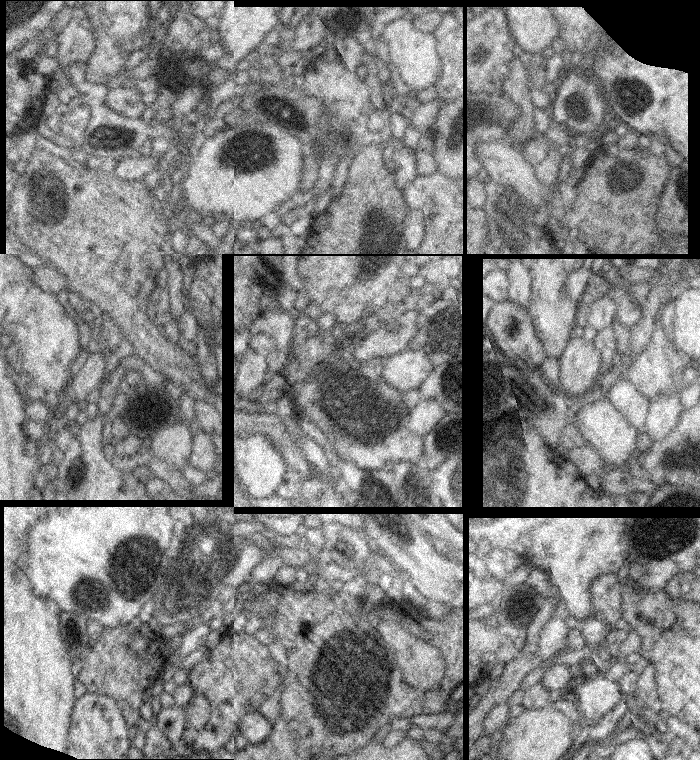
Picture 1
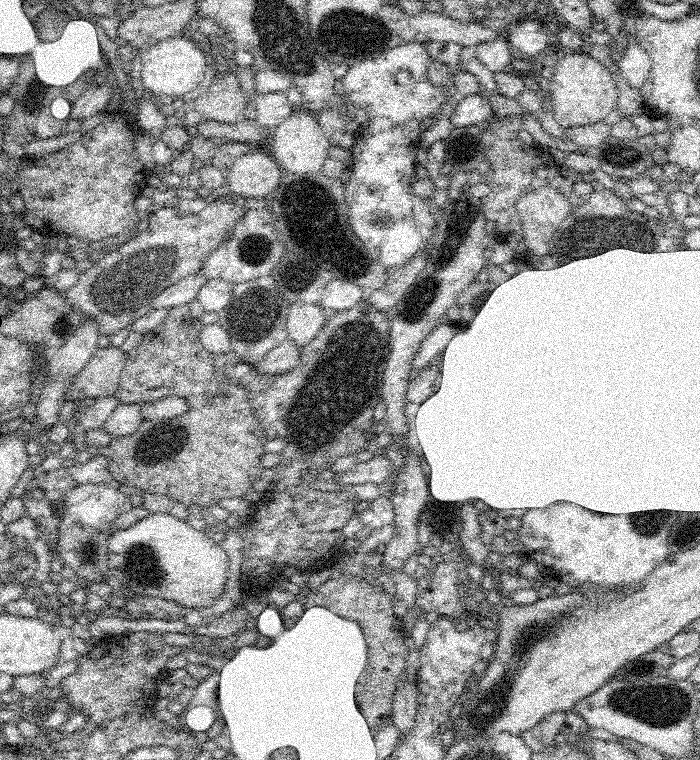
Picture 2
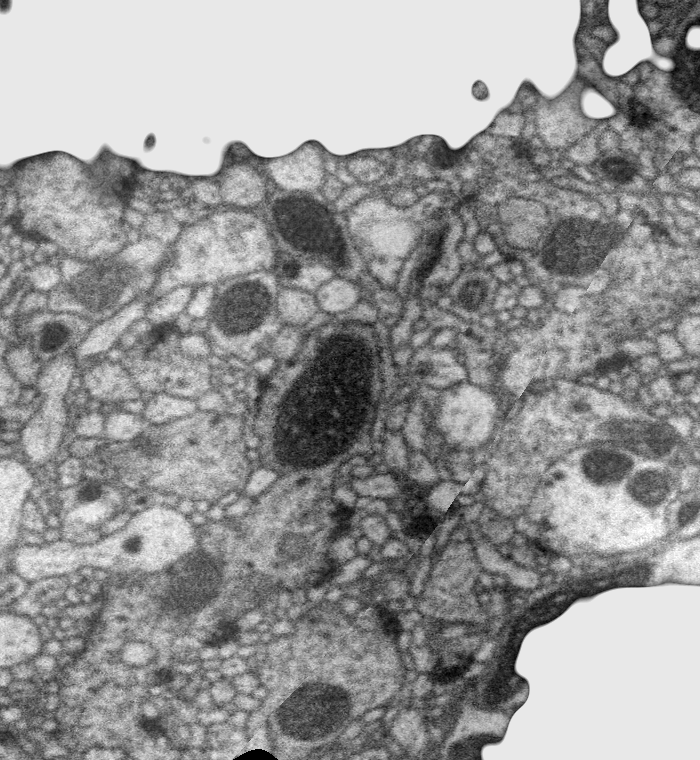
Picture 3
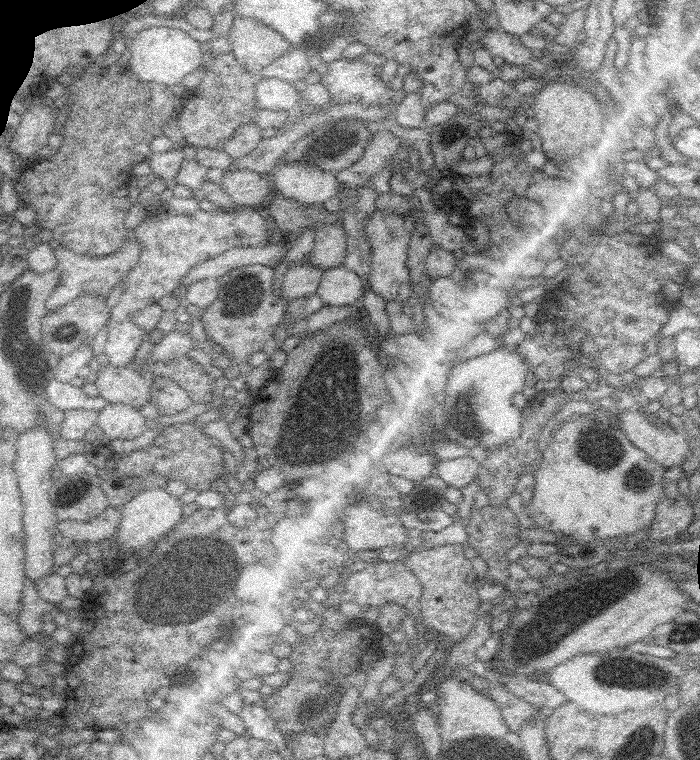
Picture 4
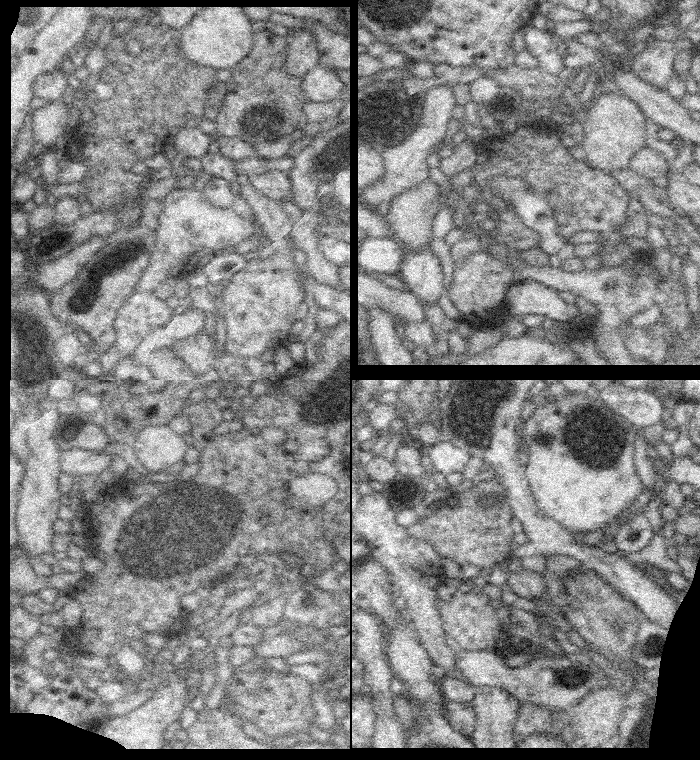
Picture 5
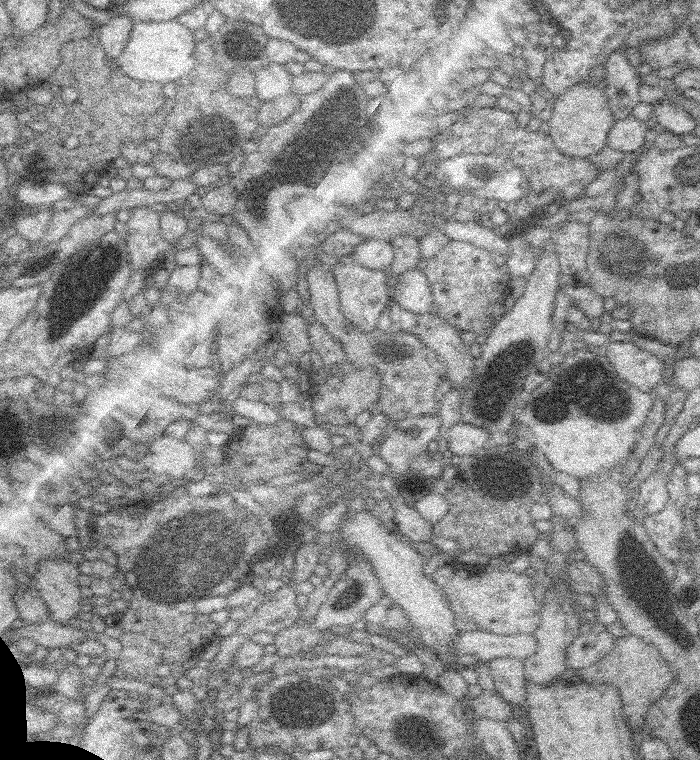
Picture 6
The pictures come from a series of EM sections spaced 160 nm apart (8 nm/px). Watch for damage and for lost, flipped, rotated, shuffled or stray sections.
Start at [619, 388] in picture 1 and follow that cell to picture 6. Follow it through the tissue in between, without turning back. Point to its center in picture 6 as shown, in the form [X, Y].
[272, 82]

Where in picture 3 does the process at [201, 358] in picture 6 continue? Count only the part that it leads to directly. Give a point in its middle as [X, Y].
[160, 409]

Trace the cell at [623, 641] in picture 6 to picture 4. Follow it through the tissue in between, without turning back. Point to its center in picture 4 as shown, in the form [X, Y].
[630, 745]

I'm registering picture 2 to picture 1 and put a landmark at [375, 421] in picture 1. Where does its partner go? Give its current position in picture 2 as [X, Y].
[359, 343]

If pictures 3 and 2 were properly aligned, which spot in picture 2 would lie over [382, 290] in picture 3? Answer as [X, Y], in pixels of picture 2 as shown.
[387, 283]

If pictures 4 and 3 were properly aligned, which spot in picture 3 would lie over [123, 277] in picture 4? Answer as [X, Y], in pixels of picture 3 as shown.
[120, 280]

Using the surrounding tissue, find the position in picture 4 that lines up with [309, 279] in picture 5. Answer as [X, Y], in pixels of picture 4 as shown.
[273, 295]

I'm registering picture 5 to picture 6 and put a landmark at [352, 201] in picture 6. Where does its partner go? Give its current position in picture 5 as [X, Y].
[375, 196]

